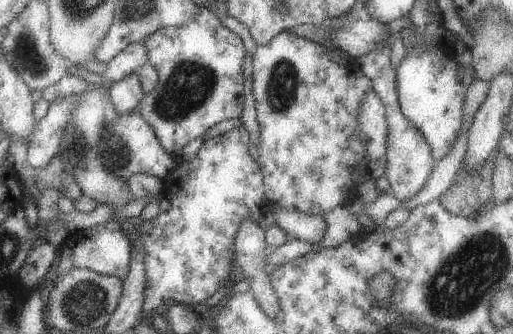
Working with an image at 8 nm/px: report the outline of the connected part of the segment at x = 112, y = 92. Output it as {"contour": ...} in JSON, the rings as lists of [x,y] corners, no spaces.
{"contour":[[[133,71],[107,87],[107,100],[111,106],[111,113],[117,116],[135,110],[143,95],[140,80]]]}

